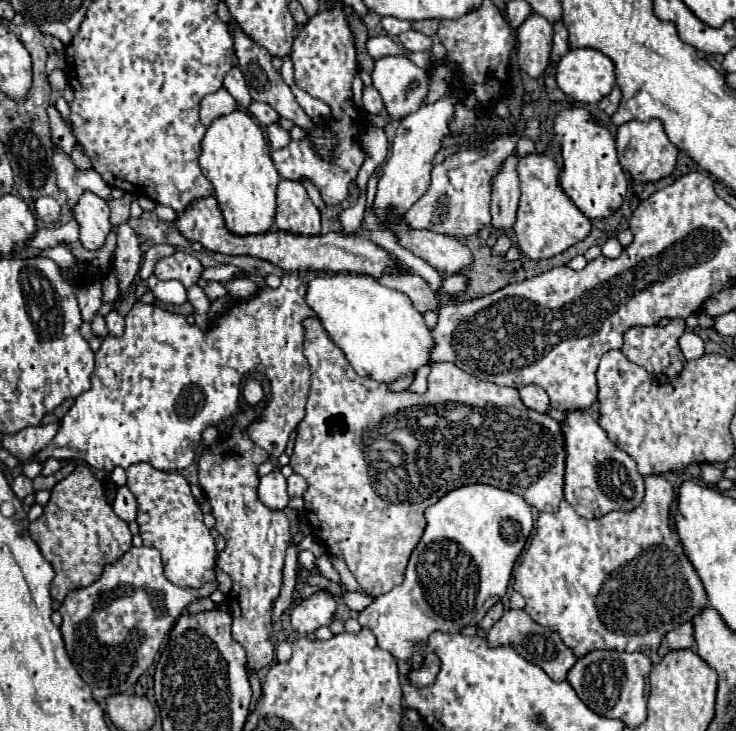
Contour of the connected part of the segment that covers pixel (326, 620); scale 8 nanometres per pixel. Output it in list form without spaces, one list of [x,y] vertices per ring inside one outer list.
[[[319,590],[291,612],[291,626],[297,634],[313,634],[321,626],[331,626],[337,600],[329,590]]]

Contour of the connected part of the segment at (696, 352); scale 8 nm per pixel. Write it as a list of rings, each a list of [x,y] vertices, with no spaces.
[[[685,332],[679,338],[679,348],[681,348],[681,352],[683,352],[683,356],[687,360],[695,360],[695,358],[699,358],[699,356],[705,354],[703,340],[697,334],[693,334],[693,332]]]

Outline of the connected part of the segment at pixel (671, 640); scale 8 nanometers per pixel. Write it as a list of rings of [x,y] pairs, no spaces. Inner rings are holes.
[[[683,622],[679,626],[675,626],[671,632],[665,634],[665,640],[669,644],[669,648],[679,650],[679,648],[691,648],[693,646],[693,628],[689,622]]]

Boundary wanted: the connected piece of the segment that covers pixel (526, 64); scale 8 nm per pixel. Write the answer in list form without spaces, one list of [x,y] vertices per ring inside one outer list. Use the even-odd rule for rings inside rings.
[[[535,12],[517,28],[517,60],[531,78],[545,74],[551,54],[551,38],[553,24]]]

